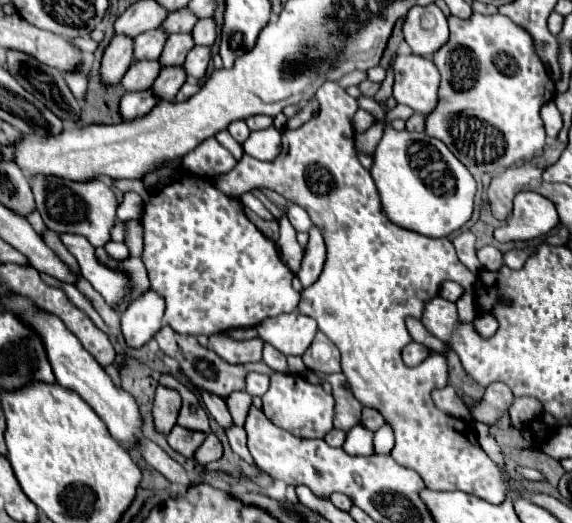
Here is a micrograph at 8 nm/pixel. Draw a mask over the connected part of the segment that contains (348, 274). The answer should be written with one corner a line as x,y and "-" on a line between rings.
336,82
322,84
316,92
316,98
320,102
320,112
300,128
282,132
282,152
272,162
258,162
244,154
244,158
234,166
234,170
212,178
212,184
230,198
240,198
244,192
254,190
258,186
272,188
288,202
302,206
310,214
312,224
324,236
326,262
320,278
300,292
298,312
314,318
318,322
320,332
324,332
340,350
342,372
346,374
356,400
366,408
378,410
384,416
386,424
394,430
396,446
390,456
398,464
416,470
430,490
462,490
490,504
502,504
506,496
514,492
512,484
502,478
502,468
480,448
476,432
472,428
468,430
466,426
458,424
454,416
438,410
432,402
432,390
444,388
448,384
446,357
432,351
424,362
414,368
408,368
400,358
402,348
410,342
406,318
412,316
420,320
424,304
440,294
442,282
452,280
462,288
472,288
476,276
458,260
456,250
448,238
430,240
428,236
418,236
416,232
402,232
402,228
394,228
390,220
382,216
382,208
378,208
378,190
374,188
374,180
370,180
370,172
358,162
358,154
354,148
352,118
358,110
356,98
348,96
346,90
340,88

